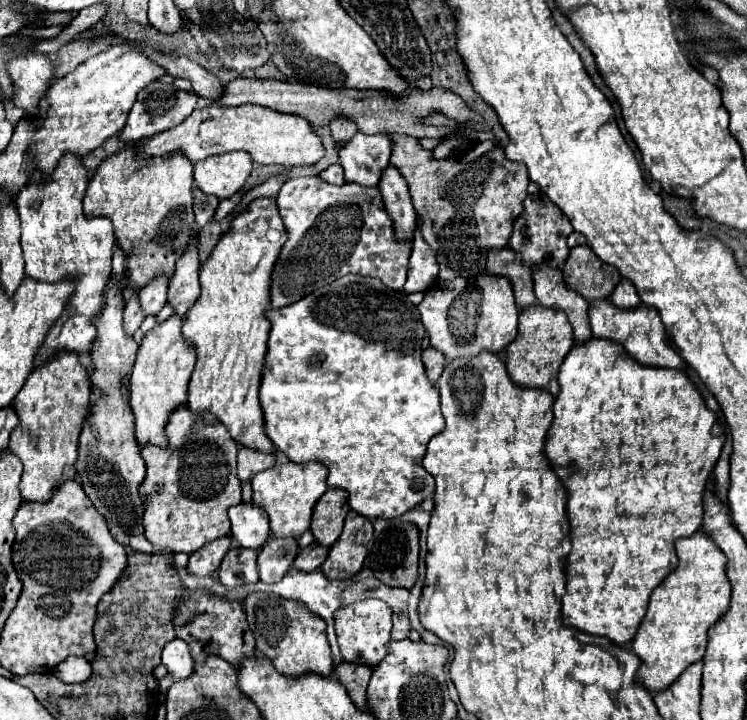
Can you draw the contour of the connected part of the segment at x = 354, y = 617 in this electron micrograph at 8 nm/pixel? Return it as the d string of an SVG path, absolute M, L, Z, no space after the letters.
M383 600L353 602L351 606L343 606L335 612L335 630L345 662L363 662L375 666L385 658L387 642L391 640L391 608Z

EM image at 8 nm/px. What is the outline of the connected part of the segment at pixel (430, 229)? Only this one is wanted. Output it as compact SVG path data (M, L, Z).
M391 134L391 138L395 138L395 150L391 154L391 164L401 172L401 176L409 184L413 208L417 210L417 216L421 220L423 240L431 246L439 262L439 278L449 282L457 276L477 278L485 274L487 252L491 248L507 246L511 232L513 232L513 222L523 212L523 200L527 198L527 186L529 186L527 168L523 164L507 160L501 148L485 152L483 156L479 156L473 162L463 162L457 158L443 160L443 162L431 162L431 152L423 150L415 138L405 136L405 134L397 134L397 136Z

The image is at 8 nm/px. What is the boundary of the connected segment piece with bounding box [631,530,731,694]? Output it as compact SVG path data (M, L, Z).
M703 530L677 540L675 548L679 566L653 590L647 614L631 644L631 650L641 660L635 680L653 694L667 690L687 666L703 660L707 630L723 616L723 612L727 612L731 600L725 554L721 554Z

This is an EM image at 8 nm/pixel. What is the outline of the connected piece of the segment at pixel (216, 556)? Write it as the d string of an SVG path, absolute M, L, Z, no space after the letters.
M219 538L215 542L209 542L201 550L197 550L195 554L191 554L189 564L187 564L189 574L193 574L193 576L211 576L211 574L215 574L223 556L229 550L229 542L231 542L231 538Z

